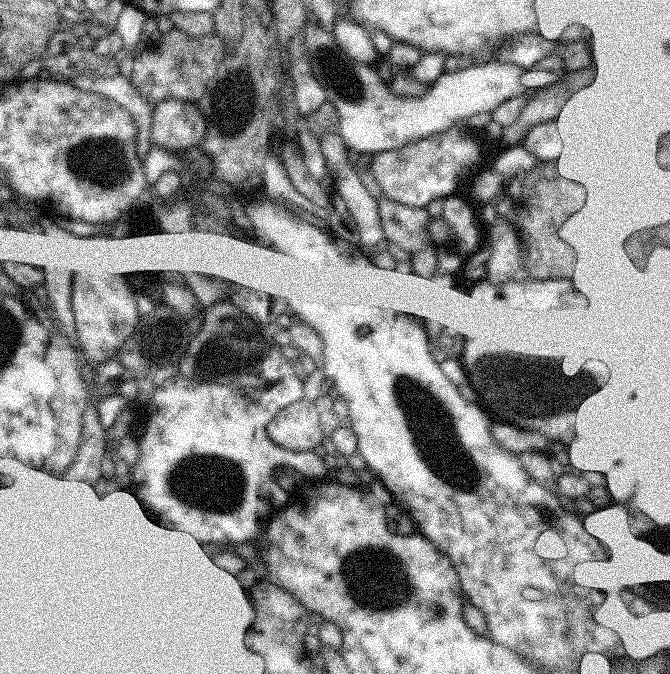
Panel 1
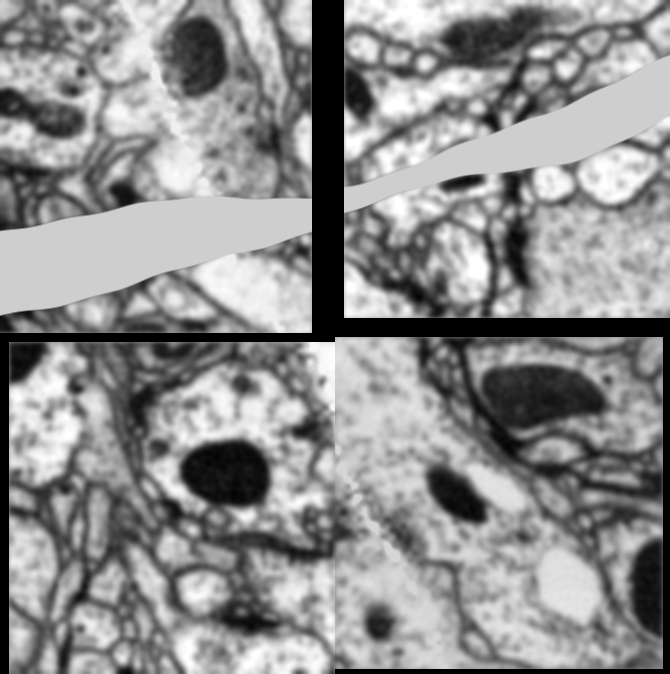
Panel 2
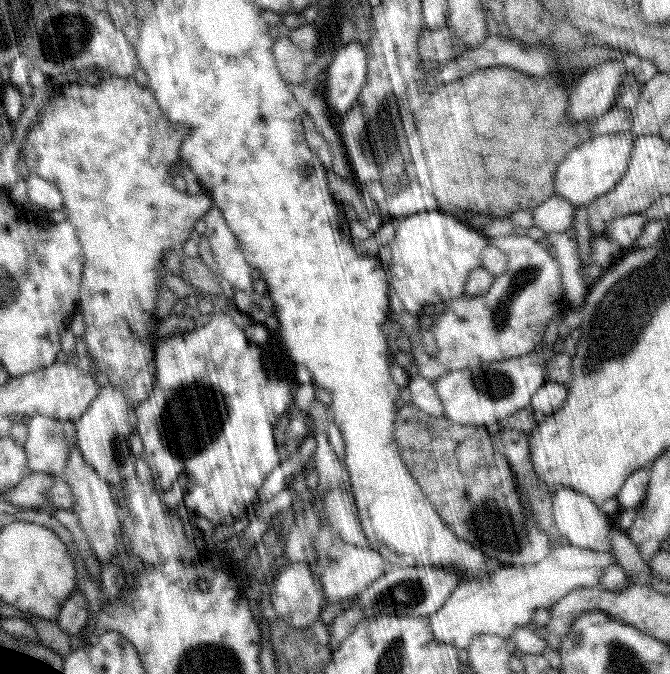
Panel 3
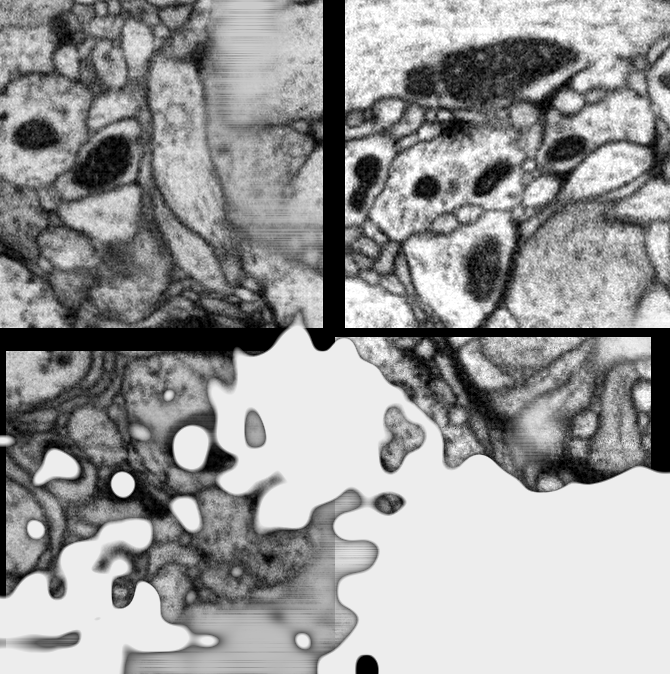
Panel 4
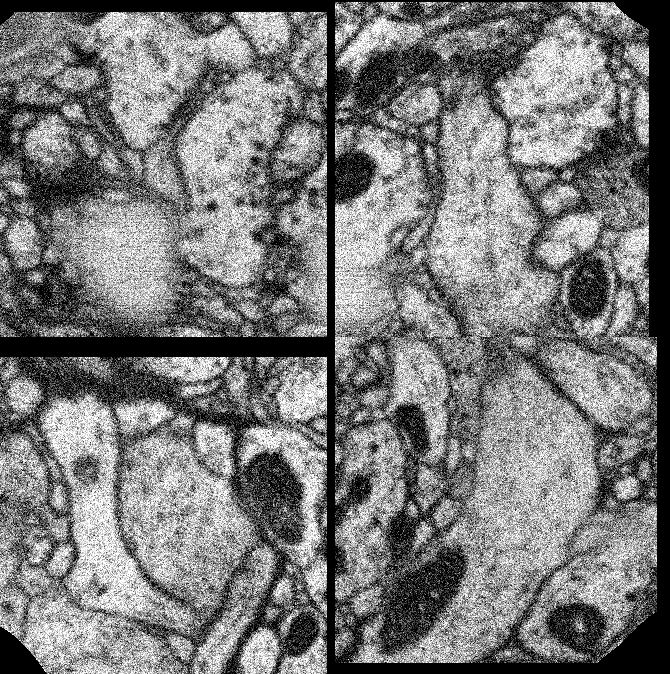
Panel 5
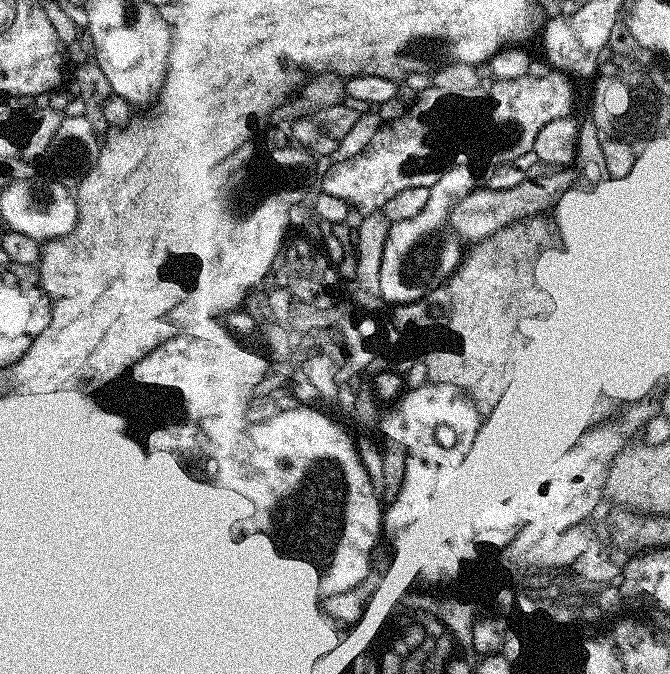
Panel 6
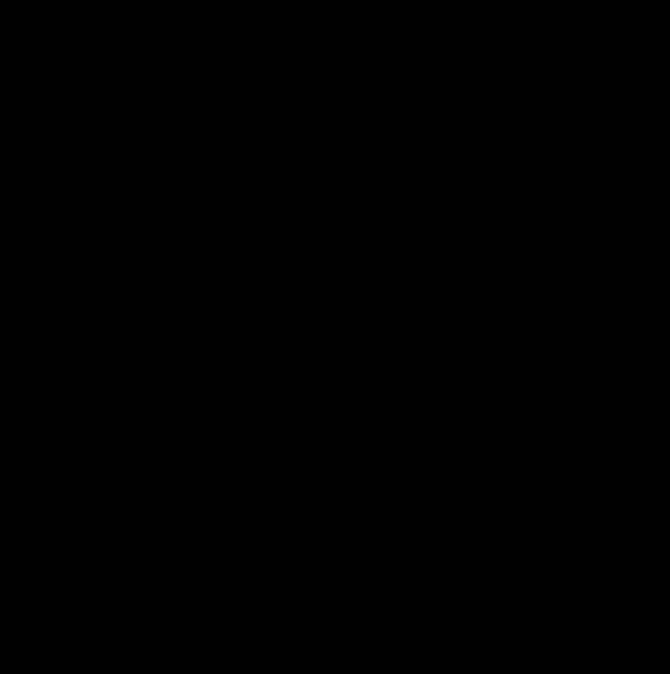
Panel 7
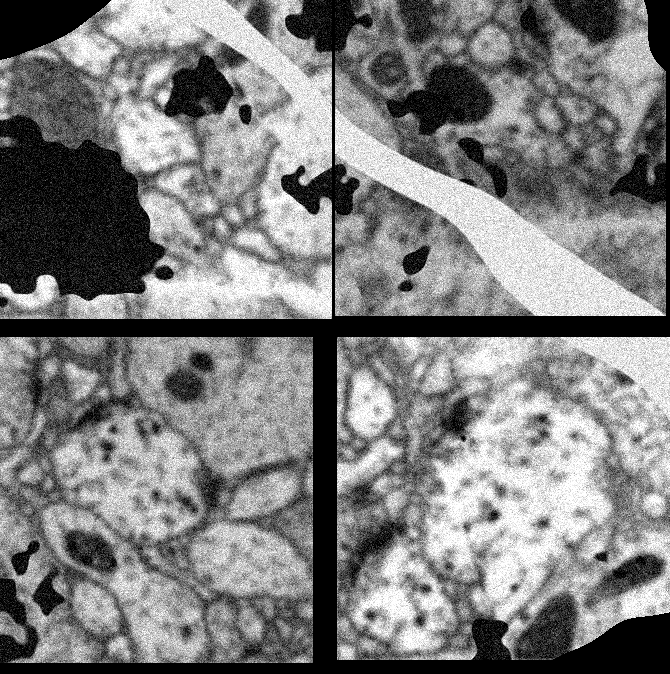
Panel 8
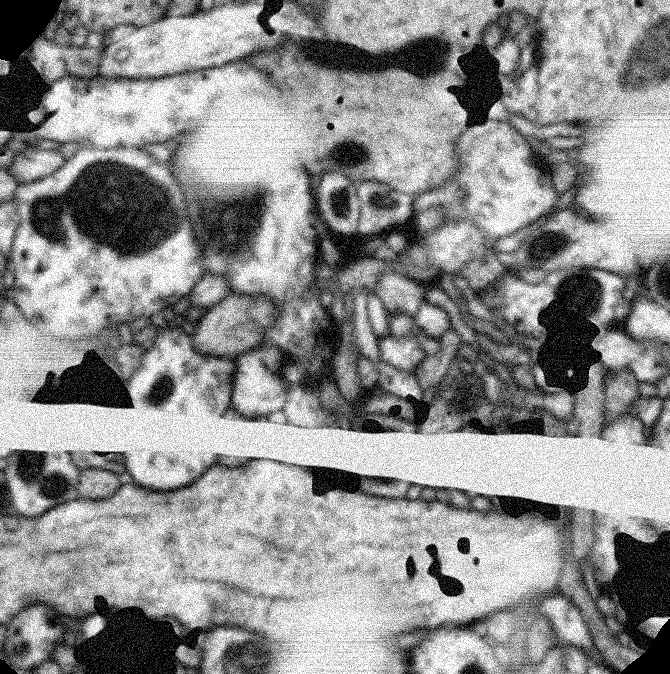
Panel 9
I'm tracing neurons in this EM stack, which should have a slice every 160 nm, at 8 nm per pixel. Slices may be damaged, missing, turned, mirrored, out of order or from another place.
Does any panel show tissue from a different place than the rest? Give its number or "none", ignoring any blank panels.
8

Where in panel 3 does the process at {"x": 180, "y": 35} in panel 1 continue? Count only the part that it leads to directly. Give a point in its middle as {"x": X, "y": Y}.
{"x": 496, "y": 603}

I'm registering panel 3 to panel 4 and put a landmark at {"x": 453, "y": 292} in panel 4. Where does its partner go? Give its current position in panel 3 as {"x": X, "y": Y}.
{"x": 413, "y": 255}

